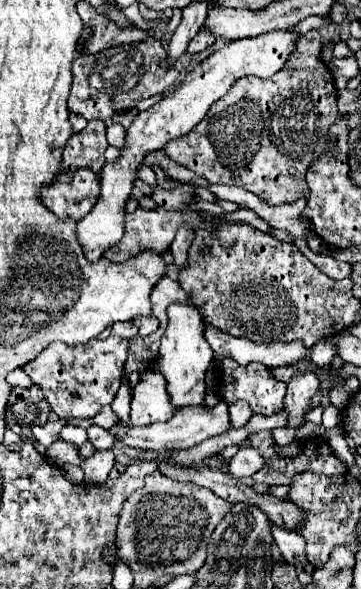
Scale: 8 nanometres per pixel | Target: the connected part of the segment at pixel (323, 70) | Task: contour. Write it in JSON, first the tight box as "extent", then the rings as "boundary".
{"extent":[164,29,340,205],"boundary":[[[316,29],[308,31],[306,35],[298,37],[296,51],[276,75],[270,79],[238,79],[222,99],[212,103],[208,115],[186,137],[178,137],[164,147],[168,157],[204,177],[208,183],[244,187],[264,199],[268,205],[292,203],[296,199],[308,197],[310,191],[304,177],[306,169],[312,161],[316,161],[316,155],[324,151],[324,143],[328,143],[328,127],[332,127],[332,123],[336,123],[340,117],[336,107],[334,77],[320,59],[320,49],[320,33]]]}

